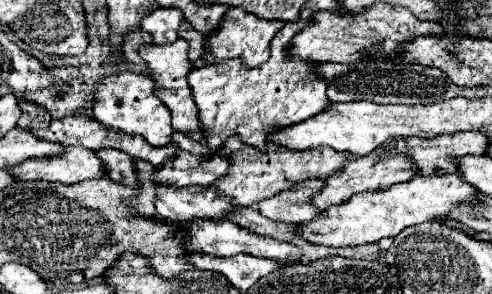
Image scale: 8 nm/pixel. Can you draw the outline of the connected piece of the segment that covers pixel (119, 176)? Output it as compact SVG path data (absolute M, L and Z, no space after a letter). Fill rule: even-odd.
M102 148L94 154L102 160L102 164L106 164L106 174L110 180L124 184L124 186L138 188L138 176L132 166L132 156L114 148Z

